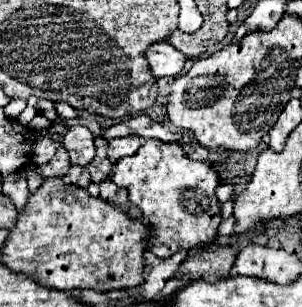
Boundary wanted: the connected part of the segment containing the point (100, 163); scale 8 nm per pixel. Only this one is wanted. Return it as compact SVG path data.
M95 137L95 147L97 147L97 155L87 165L87 169L91 173L91 181L101 183L101 181L105 181L109 177L109 171L111 171L113 163L107 157L107 141L103 137Z

